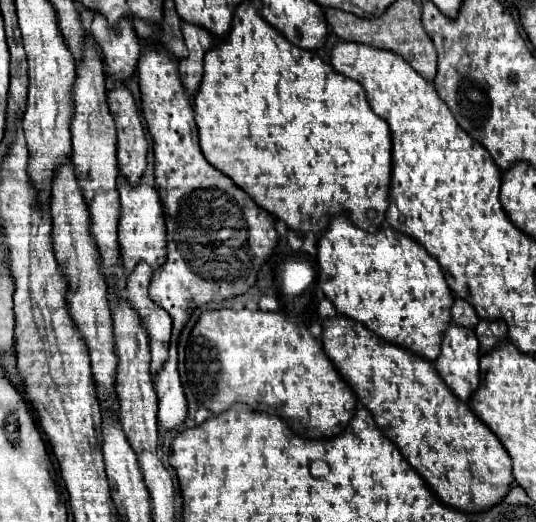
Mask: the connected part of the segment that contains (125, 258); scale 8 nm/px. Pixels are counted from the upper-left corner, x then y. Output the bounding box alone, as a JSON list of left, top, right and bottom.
[118,176,166,272]

